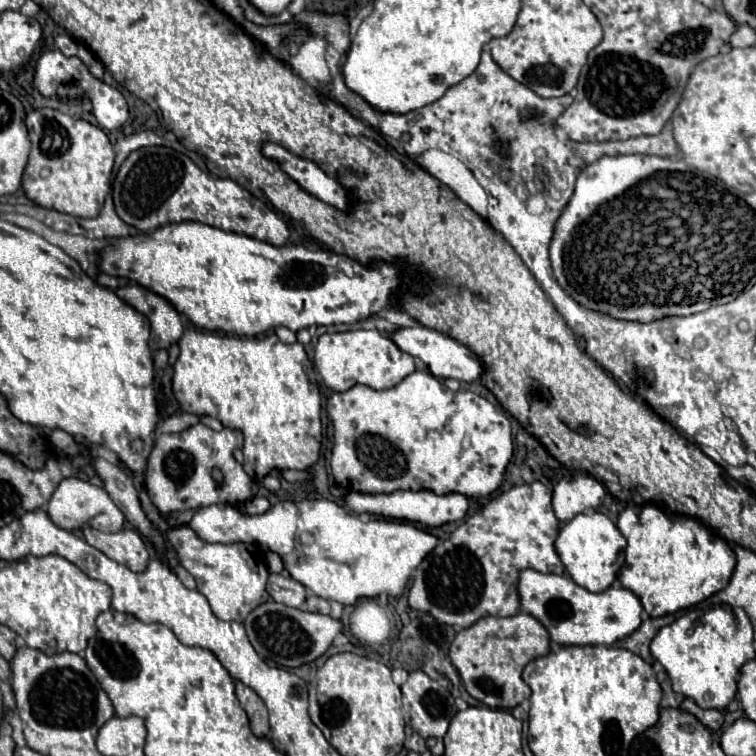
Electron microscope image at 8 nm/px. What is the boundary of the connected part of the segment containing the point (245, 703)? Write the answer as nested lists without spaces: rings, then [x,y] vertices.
[[[236,682],[236,696],[240,700],[240,706],[246,710],[248,720],[250,720],[250,728],[256,736],[260,738],[268,738],[270,734],[270,724],[268,724],[268,710],[266,704],[260,700],[260,696],[244,686],[242,682]]]

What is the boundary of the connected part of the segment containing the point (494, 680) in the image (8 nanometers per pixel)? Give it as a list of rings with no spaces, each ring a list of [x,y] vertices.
[[[518,612],[514,616],[508,616],[508,618],[486,616],[486,618],[480,618],[470,628],[460,630],[456,634],[452,646],[450,646],[450,660],[456,666],[456,670],[460,672],[464,688],[472,698],[480,700],[482,704],[486,704],[488,708],[494,708],[494,710],[512,710],[514,706],[518,706],[522,700],[526,700],[530,696],[530,688],[522,680],[524,666],[528,662],[548,654],[548,652],[550,652],[550,634],[548,634],[548,630],[544,630],[544,626],[536,618],[532,618],[530,614]]]

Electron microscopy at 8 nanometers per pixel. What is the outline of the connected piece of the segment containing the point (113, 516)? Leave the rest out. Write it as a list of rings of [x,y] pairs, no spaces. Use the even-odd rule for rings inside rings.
[[[64,478],[54,490],[46,512],[52,518],[52,522],[64,530],[80,530],[80,528],[86,528],[88,524],[90,528],[96,528],[100,532],[116,532],[116,530],[122,530],[122,524],[124,524],[124,514],[112,502],[108,492],[80,478]]]

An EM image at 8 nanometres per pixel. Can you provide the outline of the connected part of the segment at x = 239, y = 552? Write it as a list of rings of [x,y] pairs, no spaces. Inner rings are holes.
[[[174,526],[166,530],[166,540],[176,552],[176,558],[180,566],[184,566],[198,584],[198,592],[202,592],[212,612],[220,620],[238,620],[242,622],[256,606],[264,604],[268,600],[266,592],[266,580],[268,580],[268,566],[264,558],[256,562],[252,552],[246,548],[244,542],[234,544],[210,544],[198,538],[198,534],[188,526]]]

